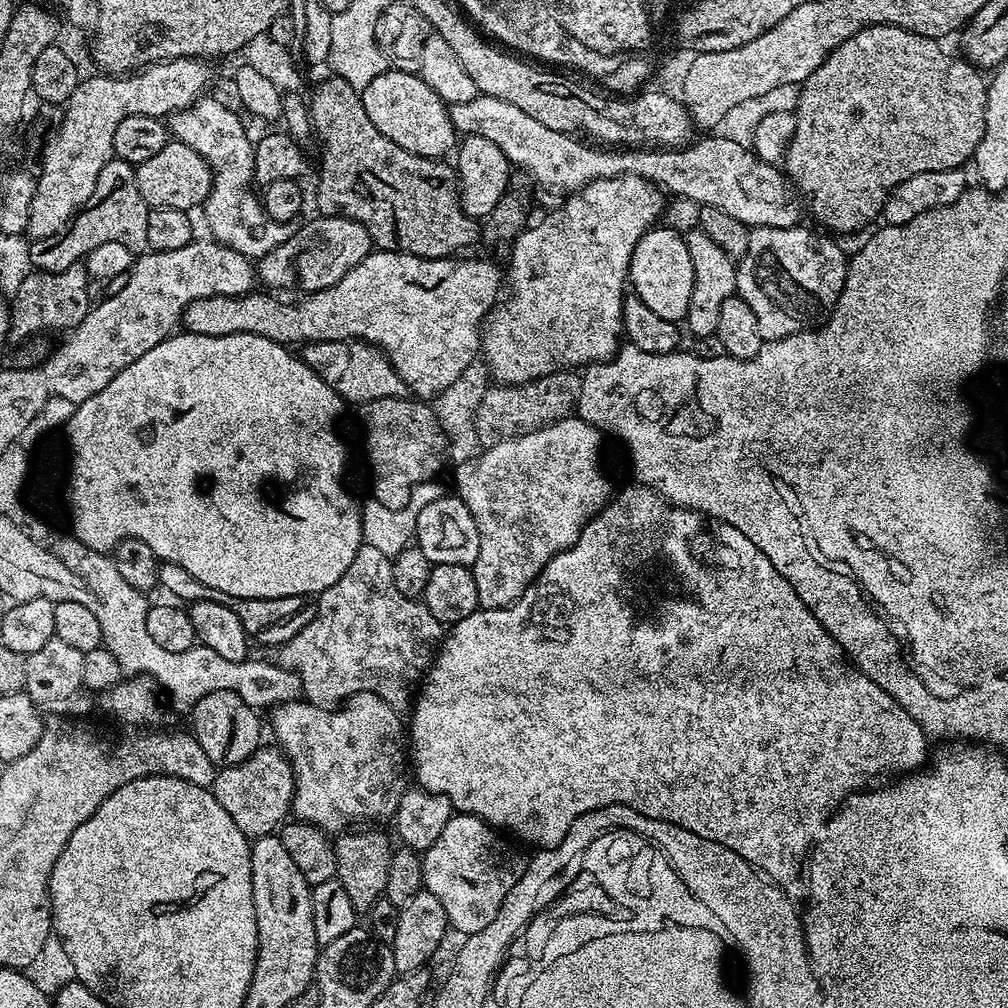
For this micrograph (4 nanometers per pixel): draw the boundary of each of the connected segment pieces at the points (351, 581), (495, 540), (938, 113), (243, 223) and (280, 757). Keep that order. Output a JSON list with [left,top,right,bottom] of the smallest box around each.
[[274,543,445,710],[455,414,608,608],[782,26,988,233],[170,94,298,258],[211,746,296,838]]

